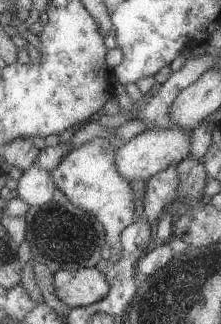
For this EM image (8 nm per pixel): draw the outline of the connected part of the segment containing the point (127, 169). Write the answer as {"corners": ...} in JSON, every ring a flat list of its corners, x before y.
{"corners":[[176,123,168,128,145,130,116,150,116,158,114,158,116,170,128,182,132,182,132,180,148,182,154,174,169,168,170,164,172,166,180,165,180,162,190,153,190,136,192,136,192,132,180,128]]}

